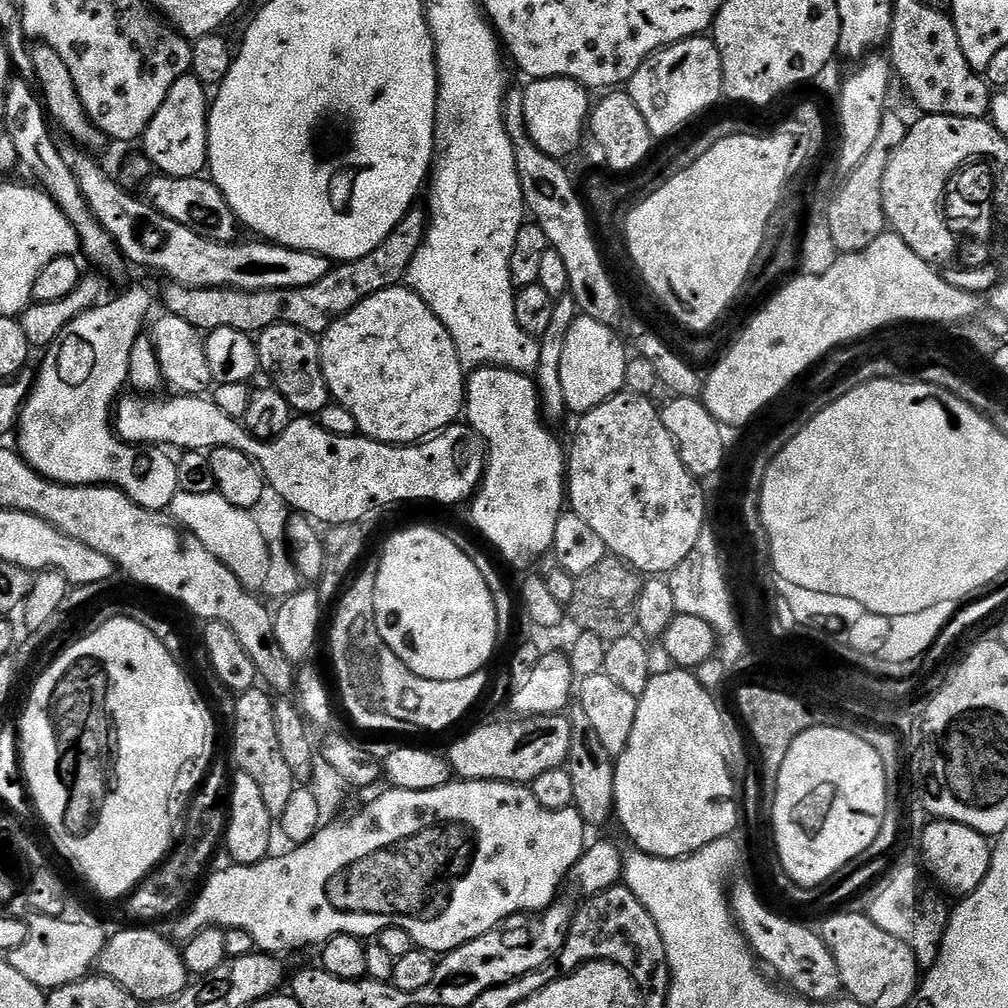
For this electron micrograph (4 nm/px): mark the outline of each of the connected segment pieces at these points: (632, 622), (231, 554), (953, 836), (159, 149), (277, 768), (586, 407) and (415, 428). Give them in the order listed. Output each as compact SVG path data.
M613 556L605 557L594 570L587 572L586 575L577 577L574 595L566 608L569 621L571 622L572 620L579 631L595 634L598 638L602 638L608 643L631 635L637 629L636 602L638 594L641 592L642 584L643 579L635 569L629 568L623 561L619 561Z
M179 491L173 498L170 515L184 531L192 532L194 538L214 554L214 558L223 562L249 592L259 593L263 589L270 569L271 550L249 509L226 502L218 491L210 494Z
M934 820L928 823L918 845L921 849L921 861L927 866L927 873L930 876L932 874L931 879L949 897L952 895L956 896L955 898L963 898L972 893L985 878L992 861L992 846L987 837L949 820Z
M194 75L178 78L166 94L166 102L158 106L158 114L150 122L142 137L143 155L147 156L159 175L174 179L201 175L208 166L209 89Z
M257 686L239 693L235 700L236 709L232 712L232 760L237 764L235 767L239 771L254 778L258 791L266 801L266 810L270 810L274 818L279 818L282 810L286 810L298 782L290 766L286 766L284 755L278 746L278 732L274 726L273 697L263 687Z
M580 314L566 334L566 347L562 349L562 391L566 394L566 406L569 413L583 414L602 406L611 396L618 396L625 391L624 379L628 376L628 352L622 341L616 337L617 329L610 324L603 324L594 318Z
M406 286L387 288L370 298L366 298L366 302L354 306L354 310L350 310L350 314L338 318L338 322L334 322L334 326L330 326L330 330L323 332L319 337L319 341L322 374L328 383L328 395L335 403L341 404L346 410L350 410L350 414L354 414L354 422L359 435L366 436L369 440L377 440L383 444L407 446L423 442L443 432L444 429L452 427L461 419L466 408L466 369L464 363L458 358L454 338L450 338L446 326L442 326L442 322L438 322L434 310L430 310L430 306L426 306L426 302L422 302L422 298L418 298L418 294L414 294Z

